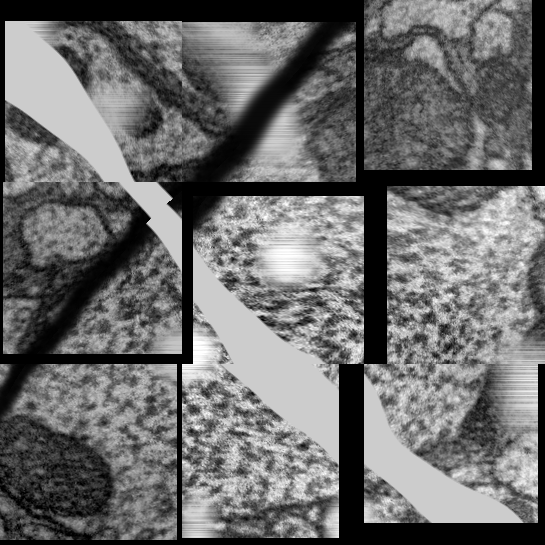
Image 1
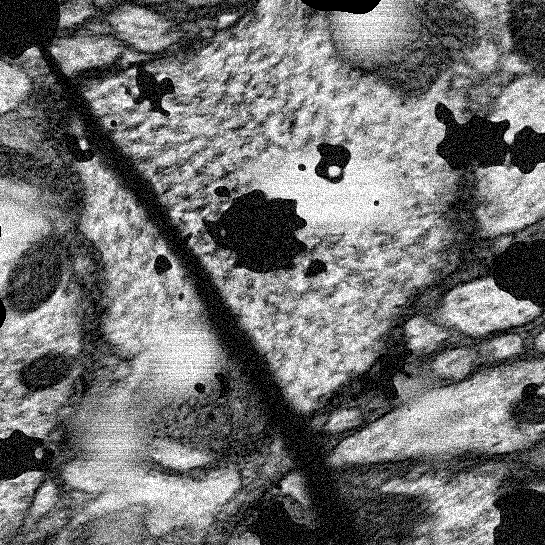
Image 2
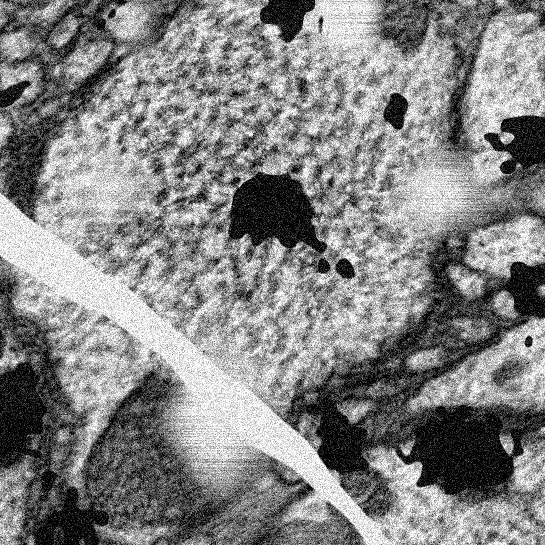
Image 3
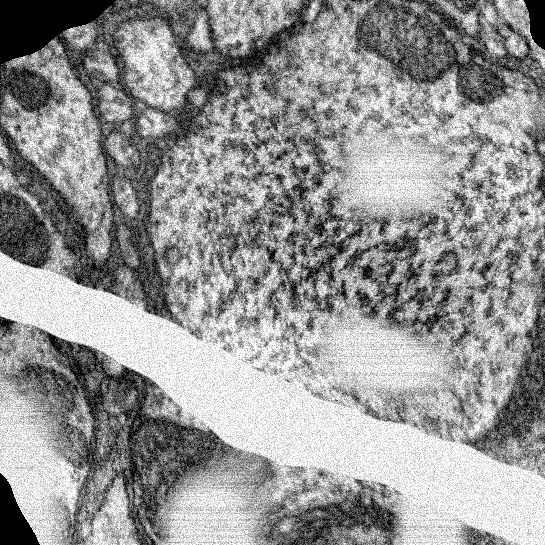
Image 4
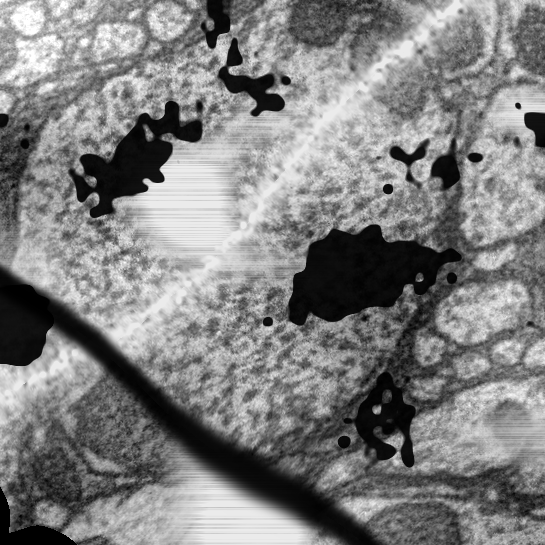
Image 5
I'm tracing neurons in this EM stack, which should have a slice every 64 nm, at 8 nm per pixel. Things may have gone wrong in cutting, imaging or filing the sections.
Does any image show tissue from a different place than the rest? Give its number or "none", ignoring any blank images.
none

